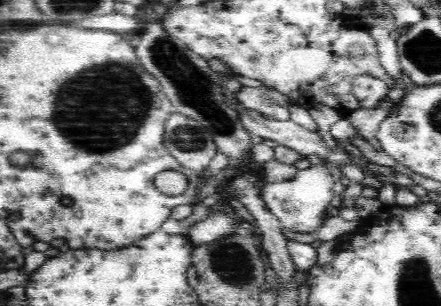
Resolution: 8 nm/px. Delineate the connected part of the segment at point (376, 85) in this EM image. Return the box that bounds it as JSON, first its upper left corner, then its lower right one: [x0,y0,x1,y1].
[352,75,389,110]

